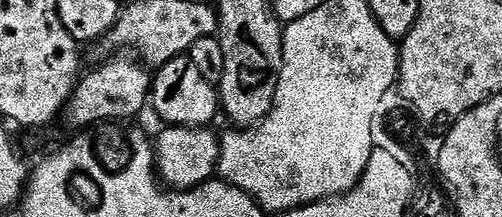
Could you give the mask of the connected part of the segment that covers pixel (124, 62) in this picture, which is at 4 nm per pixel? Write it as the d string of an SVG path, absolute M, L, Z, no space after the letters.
M115 56L115 59L112 60L112 62L107 62L104 64L104 66L99 66L96 68L96 70L91 70L82 75L80 77L78 85L75 86L74 93L71 94L71 100L67 103L67 108L65 111L65 119L67 118L67 122L71 126L76 126L77 129L79 129L79 132L83 132L86 130L83 130L86 128L86 126L91 126L90 128L98 127L100 124L115 124L118 123L120 120L135 120L135 117L138 116L139 113L142 112L143 109L148 109L149 106L149 99L151 96L151 88L153 85L153 74L150 69L142 61L134 60L135 62L130 62L130 57L127 56Z

